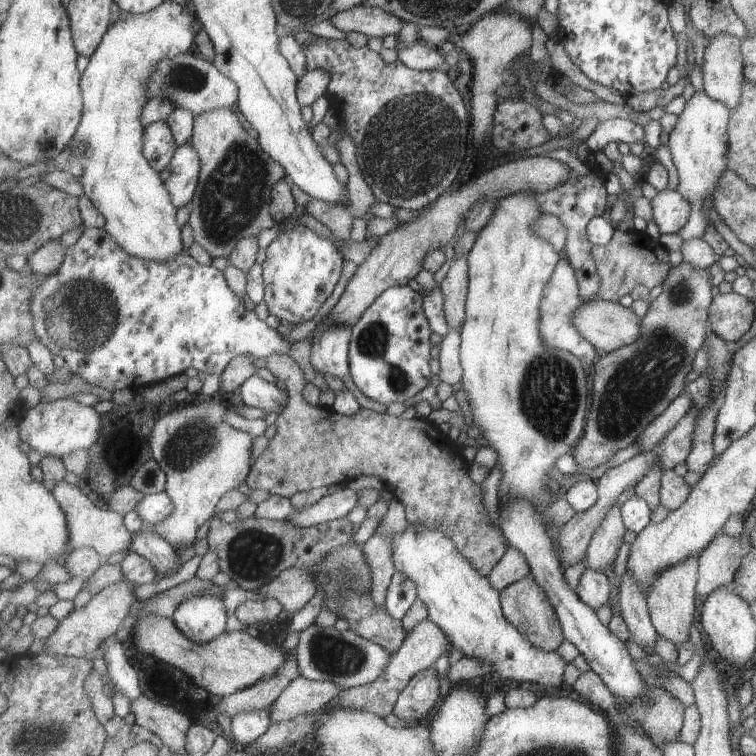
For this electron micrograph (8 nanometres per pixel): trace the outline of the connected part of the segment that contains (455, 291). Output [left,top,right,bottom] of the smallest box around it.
[439,254,469,330]

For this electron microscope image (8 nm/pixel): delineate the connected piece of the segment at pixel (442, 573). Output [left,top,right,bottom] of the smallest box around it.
[393,524,569,686]

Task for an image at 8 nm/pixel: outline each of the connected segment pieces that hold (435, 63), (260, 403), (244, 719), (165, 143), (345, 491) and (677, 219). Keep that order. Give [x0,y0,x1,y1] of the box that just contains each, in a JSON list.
[[398,41,445,70],[240,375,289,413],[231,709,271,747],[144,121,178,172],[289,486,359,528],[651,189,692,234]]

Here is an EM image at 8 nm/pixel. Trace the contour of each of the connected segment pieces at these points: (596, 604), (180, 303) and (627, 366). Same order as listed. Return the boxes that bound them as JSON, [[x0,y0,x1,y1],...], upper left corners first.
[[576,568,611,611],[32,227,292,393],[572,261,714,470]]

